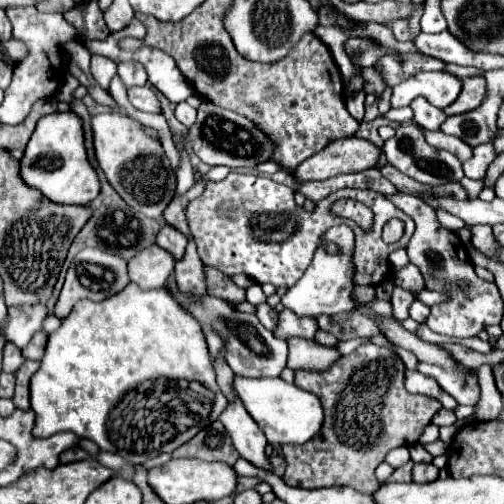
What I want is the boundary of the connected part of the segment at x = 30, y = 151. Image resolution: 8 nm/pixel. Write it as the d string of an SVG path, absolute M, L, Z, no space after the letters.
M55 112L37 122L37 128L21 158L21 180L37 188L55 204L81 204L87 206L99 194L99 178L87 162L83 146L83 126L77 114Z

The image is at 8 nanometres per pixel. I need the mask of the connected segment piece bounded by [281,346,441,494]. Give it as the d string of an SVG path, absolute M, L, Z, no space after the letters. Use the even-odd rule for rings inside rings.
M359 346L357 350L353 350L353 354L339 358L327 372L297 370L295 384L319 396L325 408L323 428L313 440L301 446L285 444L285 448L281 448L287 460L287 470L285 470L283 480L285 484L299 486L299 488L351 486L365 494L375 492L379 488L379 482L375 478L375 468L383 462L385 454L397 446L411 446L419 442L425 426L431 424L433 414L441 410L439 400L433 400L425 395L409 394L405 390L405 364L391 350Z

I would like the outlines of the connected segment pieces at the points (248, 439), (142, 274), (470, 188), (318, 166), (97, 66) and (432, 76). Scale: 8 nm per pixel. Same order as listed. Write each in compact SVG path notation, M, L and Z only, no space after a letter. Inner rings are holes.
M235 394L235 400L227 404L219 420L229 430L229 436L233 438L237 452L245 460L265 470L271 470L271 464L265 458L265 446L267 446L265 434L261 432L261 428L257 428L257 424L253 424L253 418L249 416L249 412L245 412L245 406L241 404L237 394Z
M151 244L149 248L143 248L129 260L129 278L131 282L139 284L143 290L161 288L167 284L167 278L173 274L175 268L173 256L165 252L165 248L159 248L157 244Z
M463 178L461 180L461 186L465 188L465 192L467 192L467 198L477 198L479 196L479 192L483 190L483 182L481 180L469 180L469 178Z
M349 136L329 142L327 148L301 162L295 174L299 180L325 180L339 174L363 172L375 168L381 154L383 150L375 144Z
M92 54L91 72L93 72L93 78L99 82L99 86L107 90L109 84L111 84L111 80L117 74L117 64L113 60L109 60L109 58Z
M447 70L419 72L409 80L403 80L401 84L393 86L391 106L393 108L409 106L413 98L425 96L433 106L445 108L457 100L459 92L461 92L461 80L449 74Z

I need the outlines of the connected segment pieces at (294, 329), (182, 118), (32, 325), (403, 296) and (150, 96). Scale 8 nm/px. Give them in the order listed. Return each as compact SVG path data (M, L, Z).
M283 308L279 314L279 326L273 334L283 338L283 340L287 340L291 336L313 338L317 330L319 330L319 326L317 326L317 320L313 316L293 316L293 312Z
M179 102L177 108L175 108L175 116L179 122L183 122L185 126L191 126L195 122L195 116L197 116L197 110L191 108L187 102Z
M43 304L9 308L9 322L1 328L1 334L7 338L7 342L13 342L15 346L25 348L31 336L43 330L43 320L47 318L47 314L49 312Z
M395 288L393 290L393 298L391 298L391 304L393 308L399 308L399 316L403 318L409 318L409 306L411 302L415 300L415 296L403 288Z
M149 86L129 88L127 94L129 94L129 100L131 100L131 104L133 104L135 108L139 108L139 110L143 110L143 112L151 112L151 114L161 114L161 112L163 112L163 110L161 110L161 102L159 102L159 98L155 96L153 88L149 88Z

